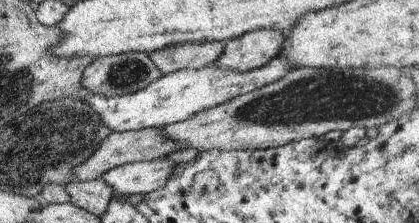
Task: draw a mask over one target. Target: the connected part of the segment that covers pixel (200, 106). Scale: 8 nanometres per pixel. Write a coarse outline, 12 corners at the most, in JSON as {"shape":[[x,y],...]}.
{"shape":[[285,56],[235,71],[163,74],[145,89],[80,98],[113,132],[164,128],[284,78]]}

